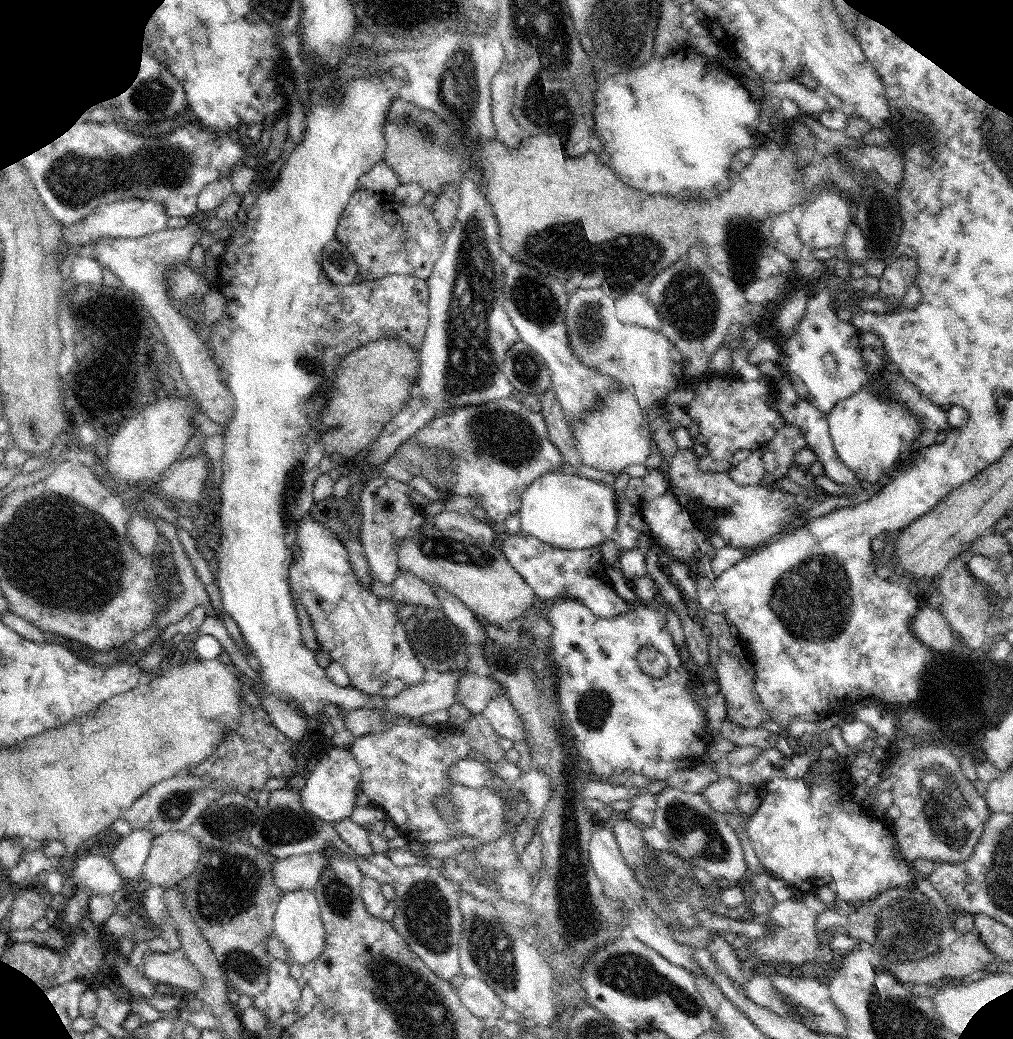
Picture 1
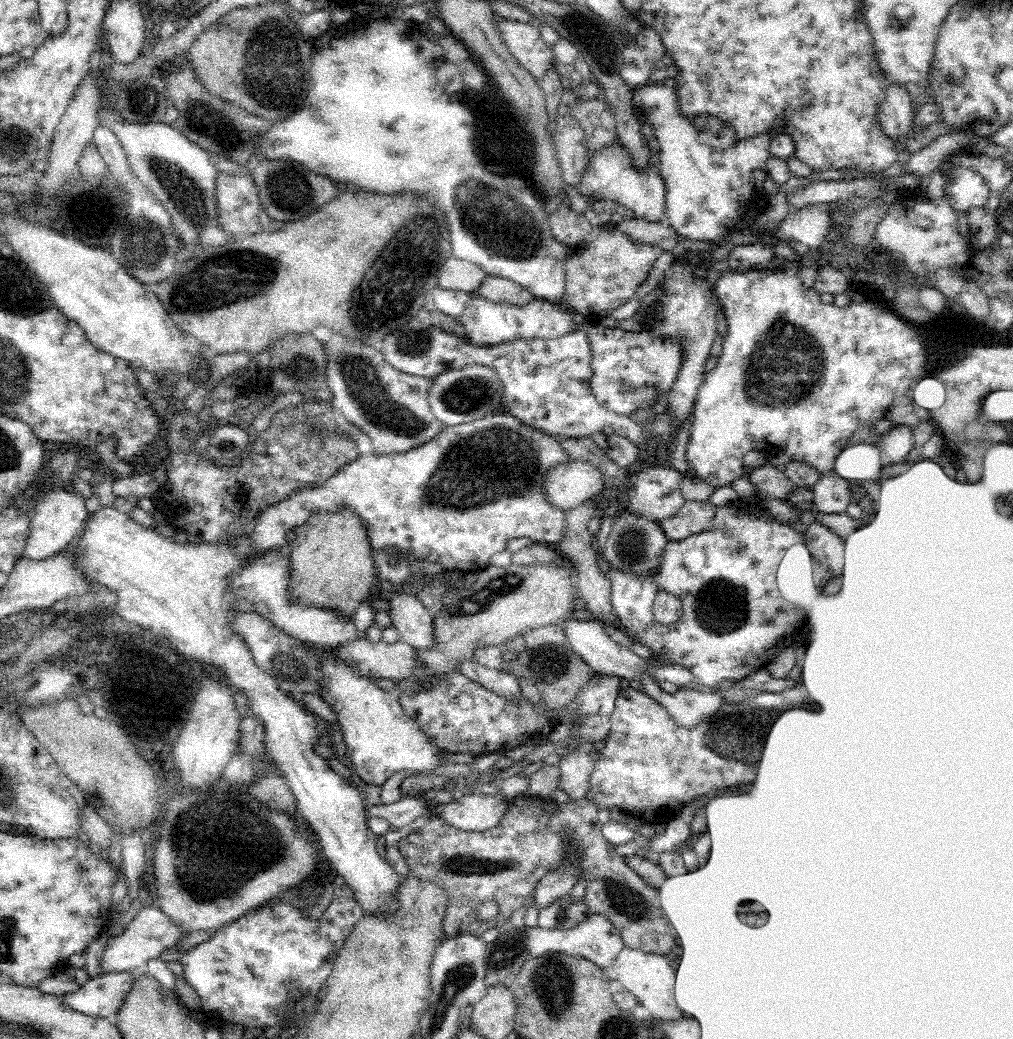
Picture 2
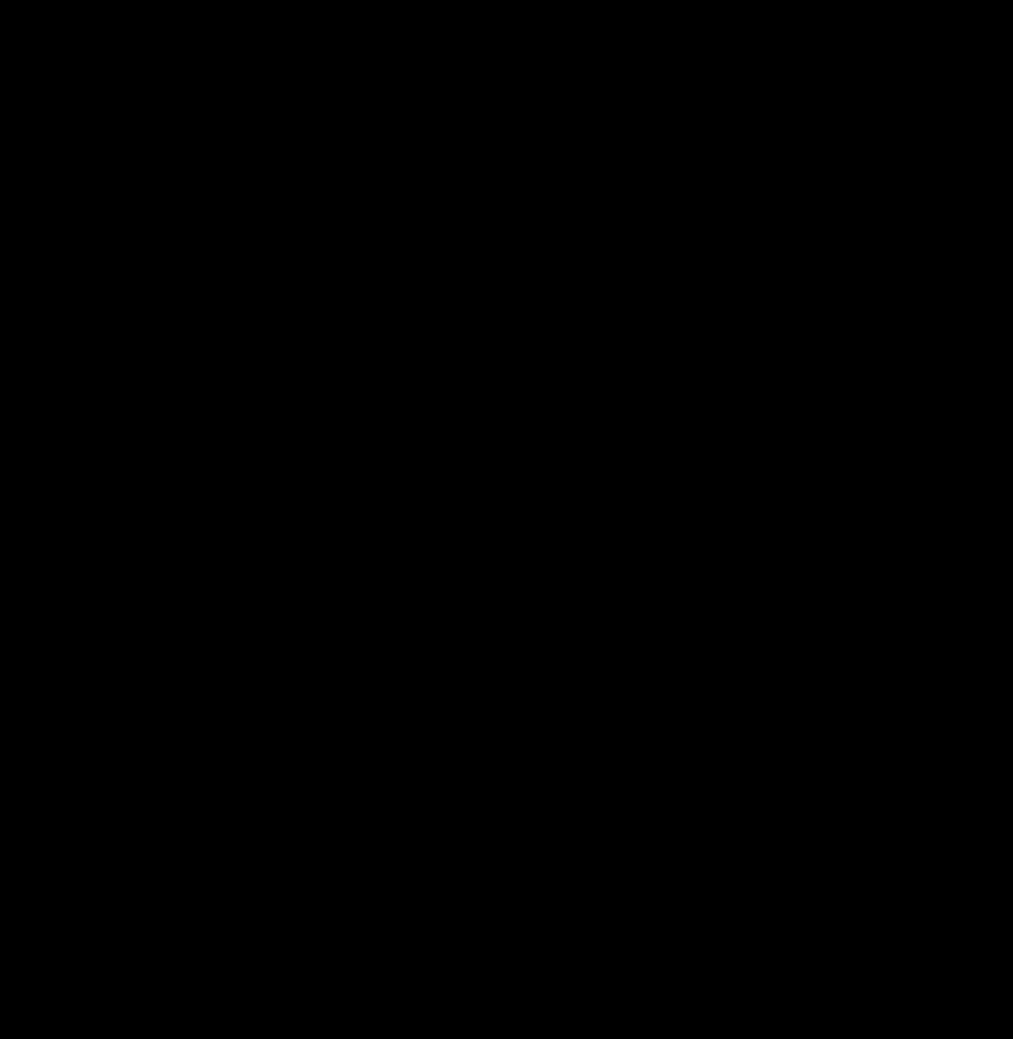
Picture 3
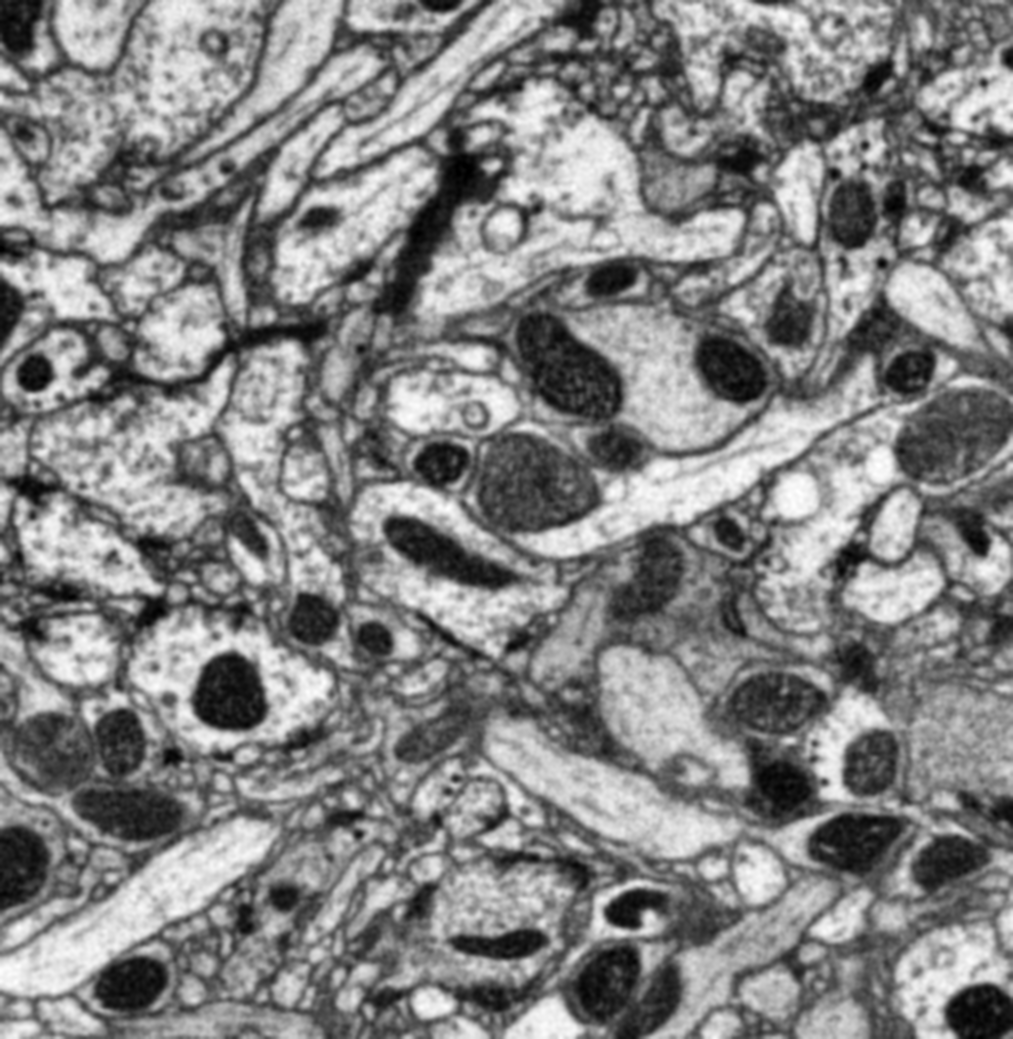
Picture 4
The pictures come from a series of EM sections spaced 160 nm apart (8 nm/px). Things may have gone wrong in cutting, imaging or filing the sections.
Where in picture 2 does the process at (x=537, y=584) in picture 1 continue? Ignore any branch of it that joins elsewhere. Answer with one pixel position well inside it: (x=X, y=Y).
(x=693, y=516)

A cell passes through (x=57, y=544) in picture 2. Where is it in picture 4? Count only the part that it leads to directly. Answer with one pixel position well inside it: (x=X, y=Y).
(x=894, y=531)

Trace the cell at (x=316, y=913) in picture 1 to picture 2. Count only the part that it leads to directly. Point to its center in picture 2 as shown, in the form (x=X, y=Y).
(x=650, y=979)

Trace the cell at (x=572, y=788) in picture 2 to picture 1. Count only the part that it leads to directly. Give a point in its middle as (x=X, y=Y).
(x=417, y=700)

